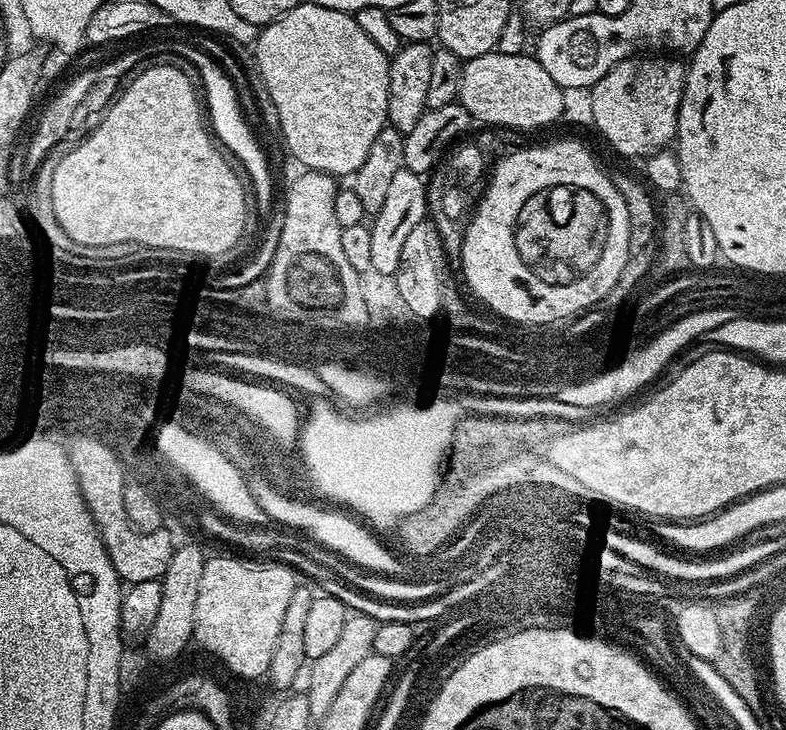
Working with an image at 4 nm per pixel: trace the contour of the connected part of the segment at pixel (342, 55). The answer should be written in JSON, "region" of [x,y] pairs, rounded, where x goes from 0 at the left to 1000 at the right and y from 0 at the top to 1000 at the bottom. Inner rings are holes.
{"region":[[[383,3],[369,14],[369,19],[359,19],[359,25],[346,33],[335,34],[326,51],[323,70],[323,92],[354,148],[355,185],[372,207],[373,216],[387,225],[382,227],[398,236],[413,236],[424,244],[447,242],[455,227],[466,222],[466,211],[471,211],[471,200],[476,189],[481,189],[481,178],[494,170],[495,77],[486,74],[486,68],[466,52],[452,21],[420,14],[399,3]]]}

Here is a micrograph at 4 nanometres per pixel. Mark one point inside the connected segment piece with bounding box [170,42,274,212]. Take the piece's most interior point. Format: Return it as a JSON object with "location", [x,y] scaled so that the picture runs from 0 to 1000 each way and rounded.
{"location":[289,168]}

